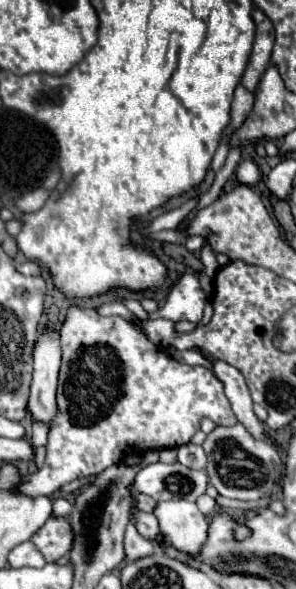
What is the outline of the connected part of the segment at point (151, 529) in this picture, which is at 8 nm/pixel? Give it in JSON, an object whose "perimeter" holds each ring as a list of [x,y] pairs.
{"perimeter":[[[131,511],[129,519],[131,519],[131,523],[137,527],[137,531],[145,539],[149,539],[149,541],[155,543],[155,535],[159,535],[159,523],[157,523],[157,519],[155,519],[153,513],[147,513],[147,511]]]}

